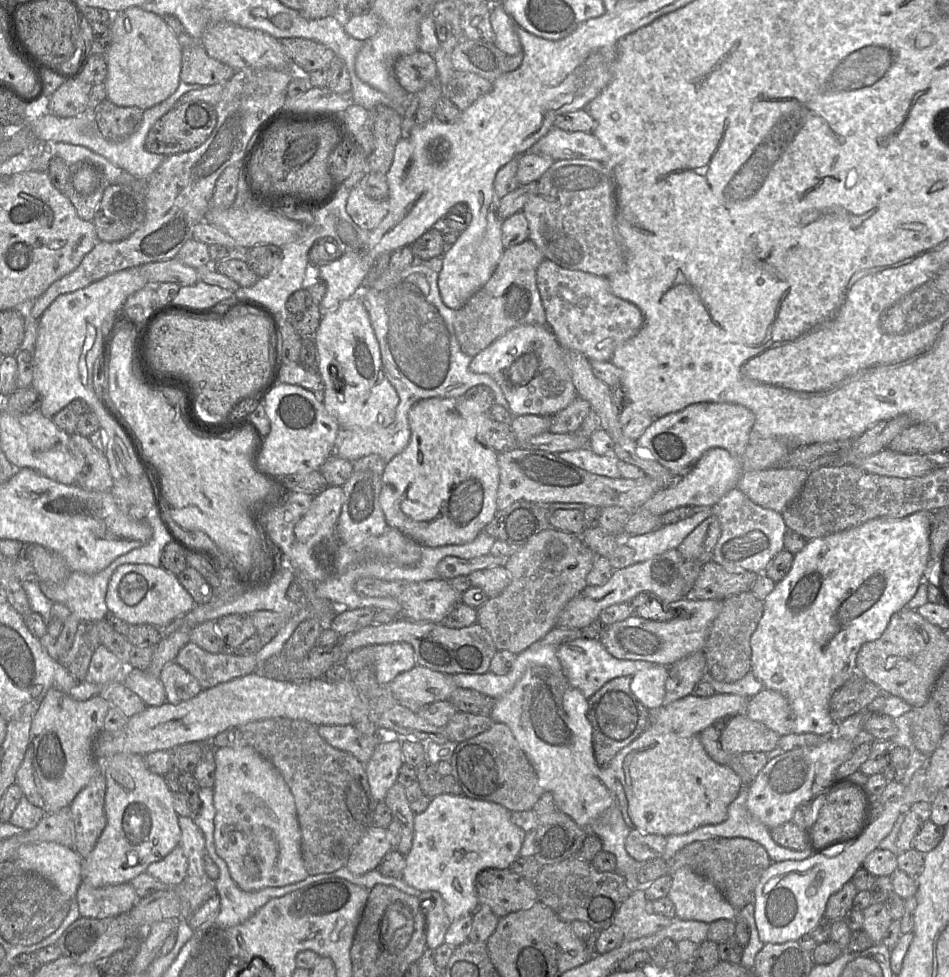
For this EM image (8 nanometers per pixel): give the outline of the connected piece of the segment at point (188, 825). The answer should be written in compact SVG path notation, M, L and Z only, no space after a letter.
M180 816L181 846L188 860L187 877L206 876L204 855L206 853L205 836L192 816Z

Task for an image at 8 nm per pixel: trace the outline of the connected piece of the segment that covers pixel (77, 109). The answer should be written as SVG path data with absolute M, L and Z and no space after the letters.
M80 78L65 81L49 98L49 112L61 118L75 117L89 108L93 85Z

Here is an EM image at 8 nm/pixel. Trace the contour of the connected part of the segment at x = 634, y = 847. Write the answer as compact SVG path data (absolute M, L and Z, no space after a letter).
M637 828L630 829L625 842L627 853L638 863L662 857L666 848L666 837L642 833Z

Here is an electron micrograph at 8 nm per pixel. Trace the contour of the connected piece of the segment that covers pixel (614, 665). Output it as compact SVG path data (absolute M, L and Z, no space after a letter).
M584 637L558 645L556 654L568 684L579 689L587 699L589 699L605 683L614 678L633 676L640 670L657 665L642 660L615 658L606 650L598 639L588 639Z

